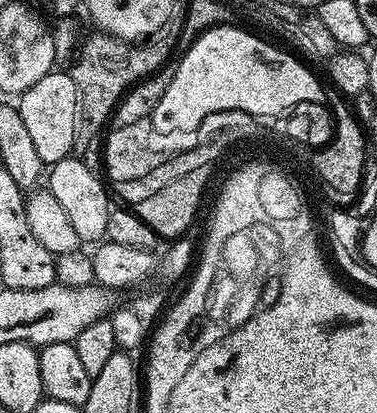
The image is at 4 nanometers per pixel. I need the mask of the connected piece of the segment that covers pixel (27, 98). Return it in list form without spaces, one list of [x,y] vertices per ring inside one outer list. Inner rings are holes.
[[[50,72],[37,84],[33,84],[19,98],[19,109],[23,124],[27,124],[27,133],[35,143],[35,152],[43,164],[52,164],[70,157],[74,153],[79,129],[79,111],[77,108],[77,89],[72,73],[57,74]]]

